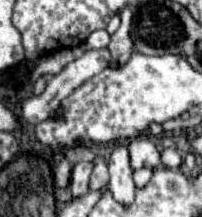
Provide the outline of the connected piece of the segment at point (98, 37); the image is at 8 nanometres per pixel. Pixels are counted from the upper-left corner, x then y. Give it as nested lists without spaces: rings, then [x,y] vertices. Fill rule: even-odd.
[[[96,30],[92,32],[86,42],[82,44],[82,50],[92,50],[92,48],[106,48],[110,42],[110,34],[106,30]]]

